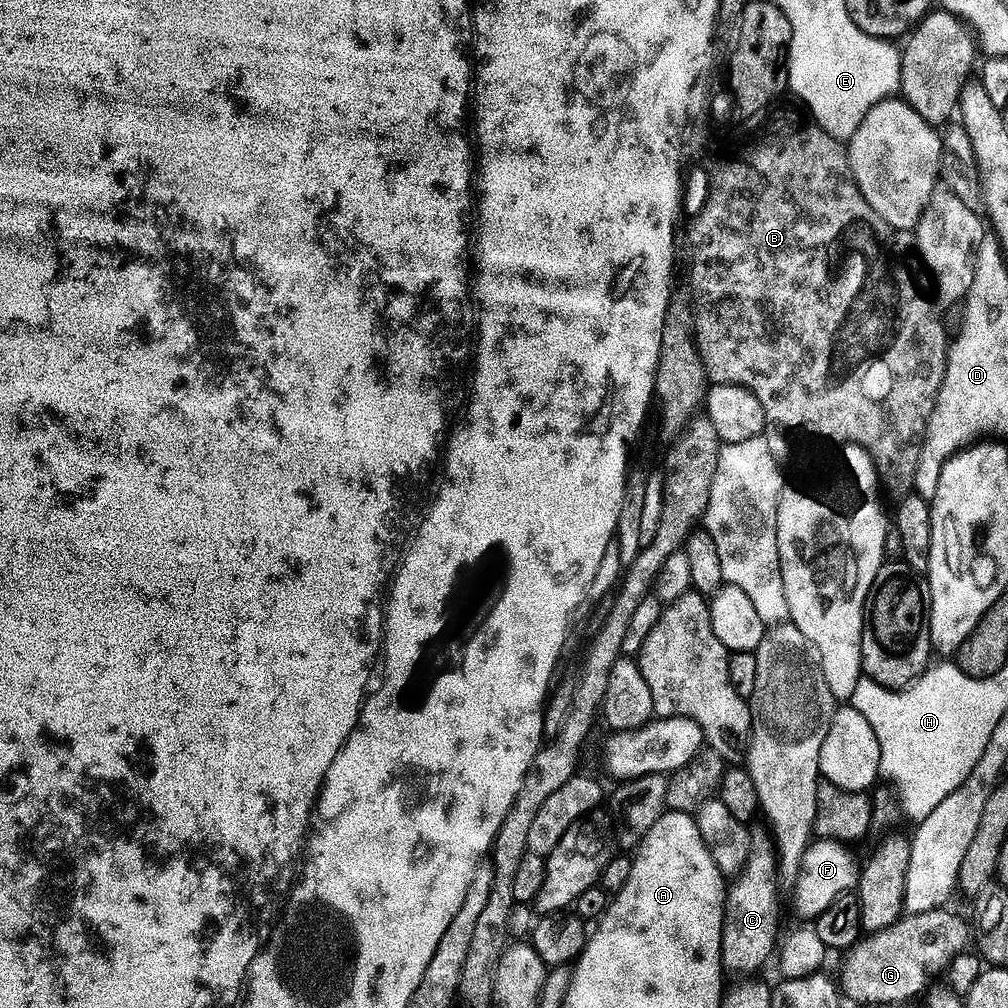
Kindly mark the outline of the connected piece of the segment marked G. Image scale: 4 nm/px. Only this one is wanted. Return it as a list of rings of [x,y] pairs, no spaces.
[[[948,908],[905,915],[896,925],[861,939],[845,955],[844,972],[838,982],[843,995],[862,1006],[888,1006],[902,1004],[921,996],[929,989],[930,980],[940,972],[945,973],[957,956],[965,953],[971,946],[971,925]]]

